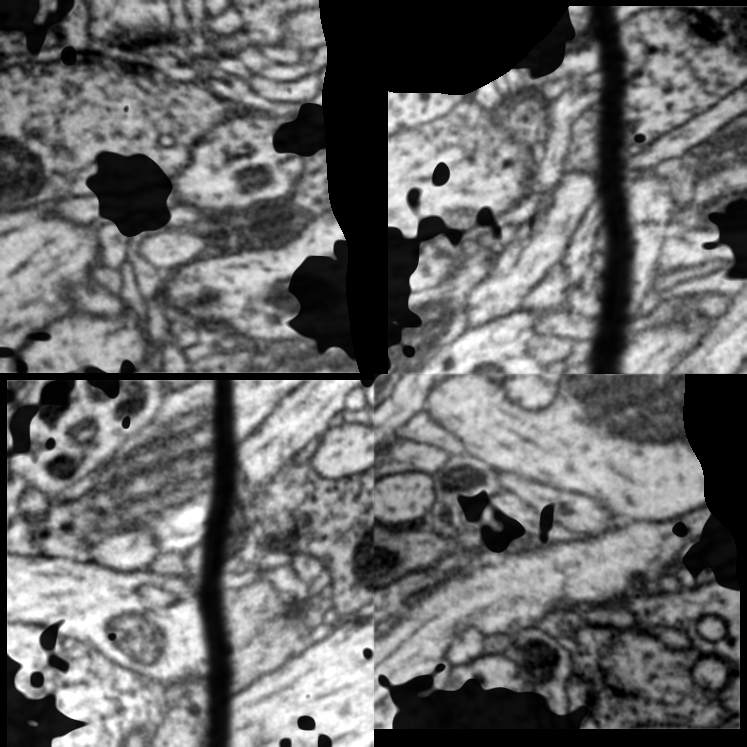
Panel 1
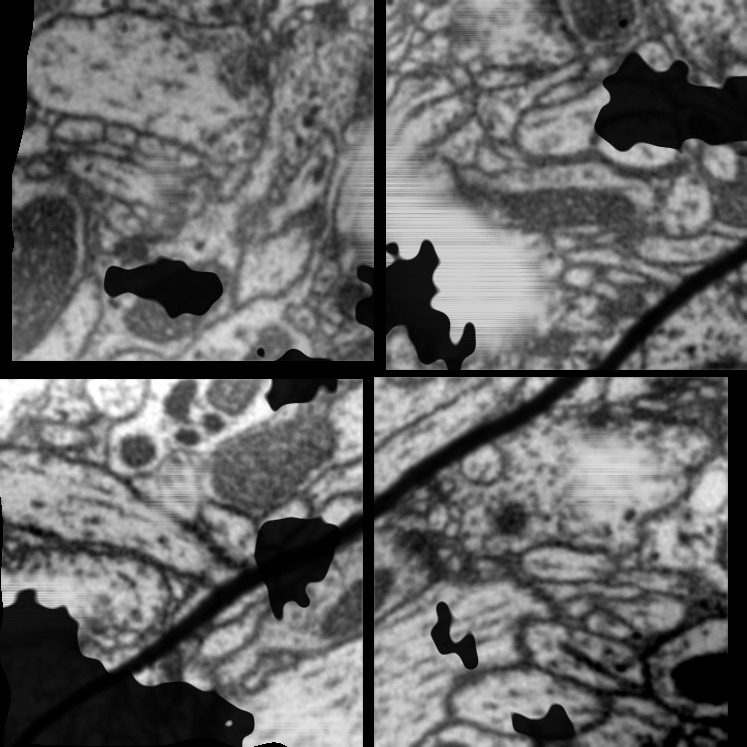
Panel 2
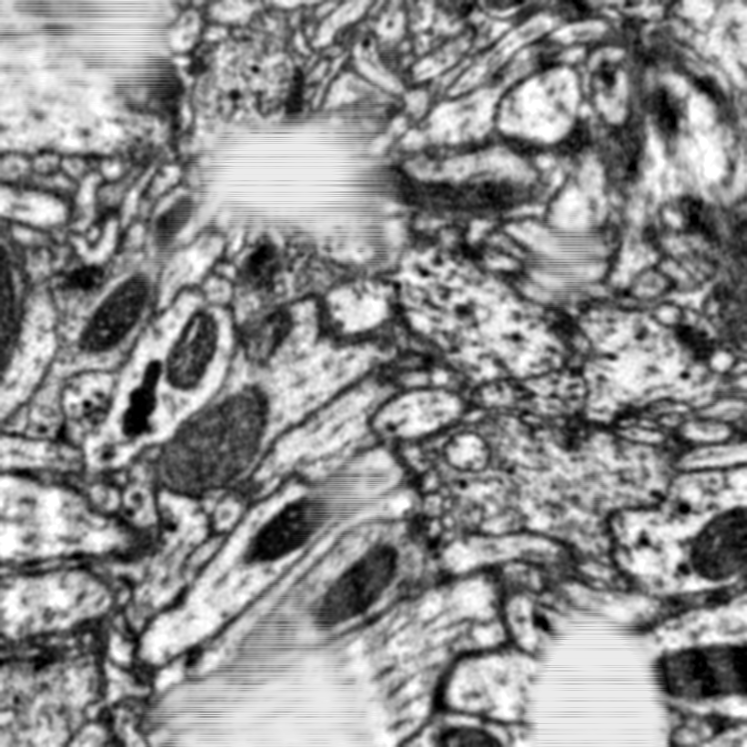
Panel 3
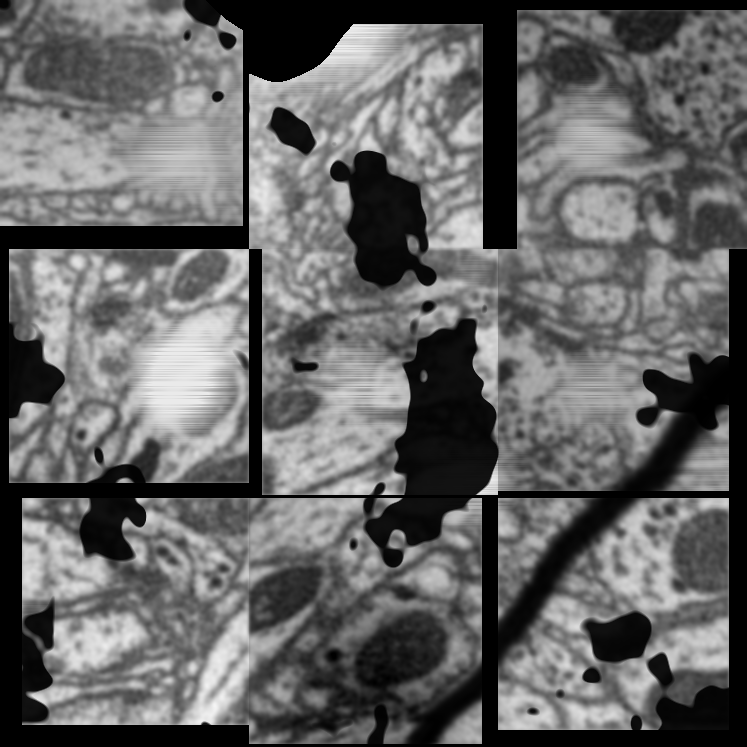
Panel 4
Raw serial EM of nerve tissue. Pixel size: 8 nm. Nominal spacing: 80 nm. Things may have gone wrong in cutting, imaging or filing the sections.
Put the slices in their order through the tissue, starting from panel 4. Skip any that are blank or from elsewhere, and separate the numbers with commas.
4, 3, 2, 1

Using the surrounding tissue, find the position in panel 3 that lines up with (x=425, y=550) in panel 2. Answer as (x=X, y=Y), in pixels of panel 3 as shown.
(x=418, y=535)

